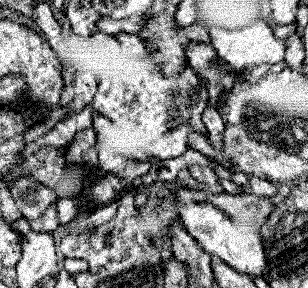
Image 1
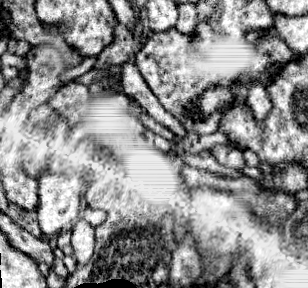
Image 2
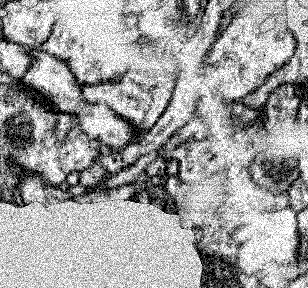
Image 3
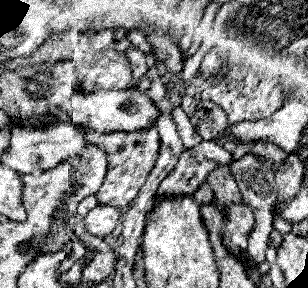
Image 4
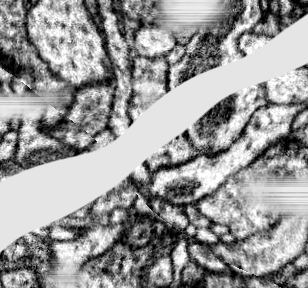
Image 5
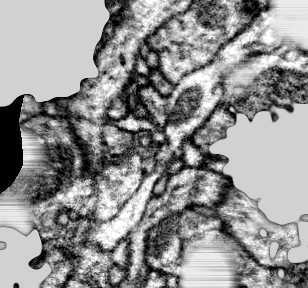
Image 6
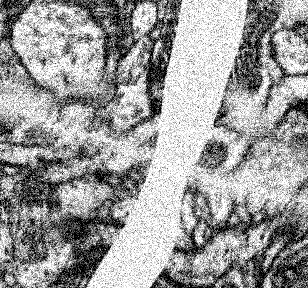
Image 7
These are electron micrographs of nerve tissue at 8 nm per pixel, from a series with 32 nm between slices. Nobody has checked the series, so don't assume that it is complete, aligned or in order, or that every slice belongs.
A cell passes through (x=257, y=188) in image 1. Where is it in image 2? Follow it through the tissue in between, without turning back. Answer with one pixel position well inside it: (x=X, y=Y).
(x=293, y=180)

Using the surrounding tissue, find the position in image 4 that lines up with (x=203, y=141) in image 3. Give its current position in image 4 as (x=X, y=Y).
(x=204, y=137)

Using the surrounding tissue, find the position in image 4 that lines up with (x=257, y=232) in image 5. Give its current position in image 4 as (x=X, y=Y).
(x=89, y=36)

